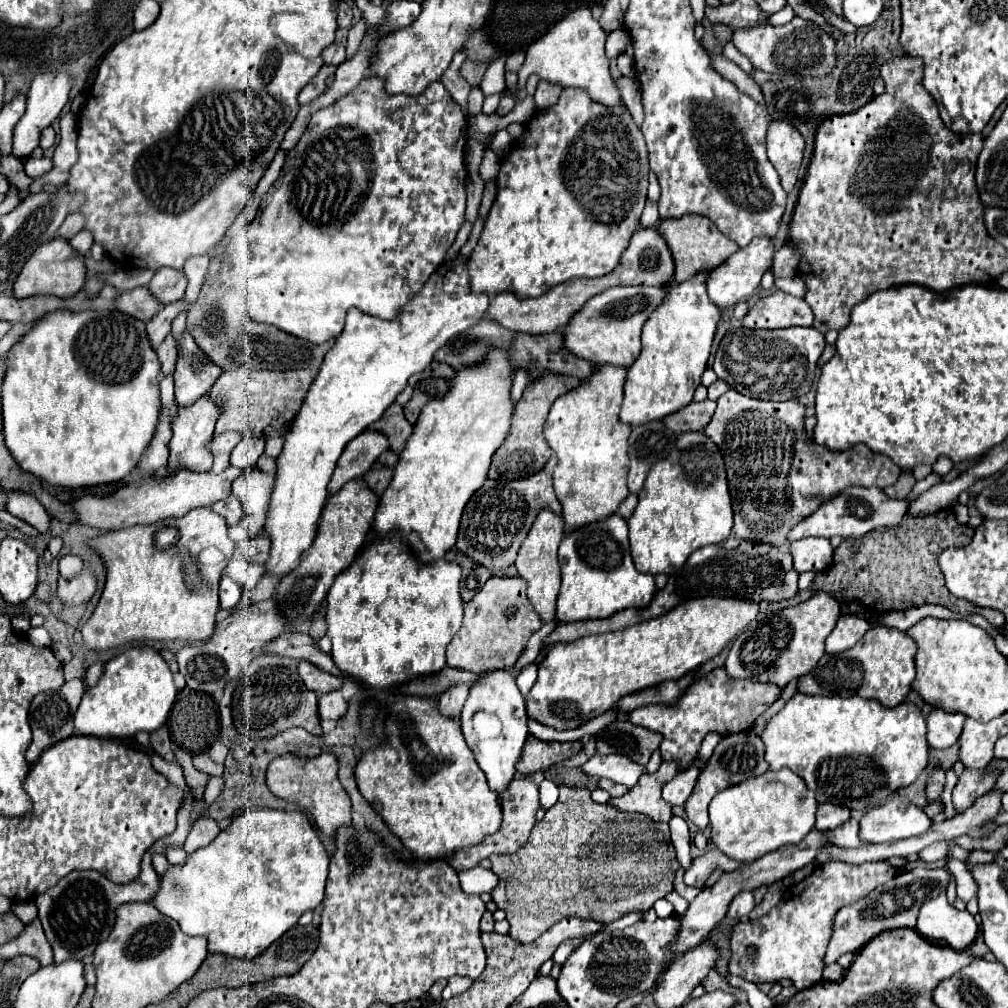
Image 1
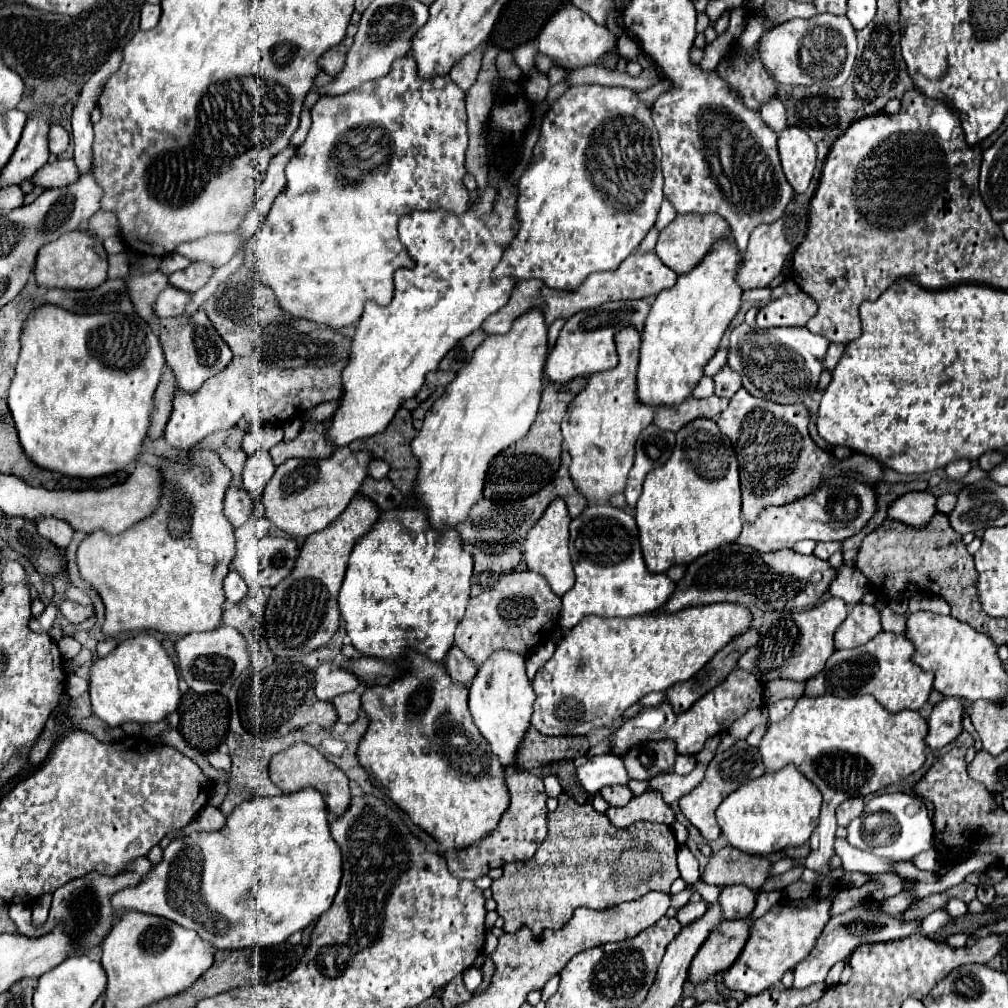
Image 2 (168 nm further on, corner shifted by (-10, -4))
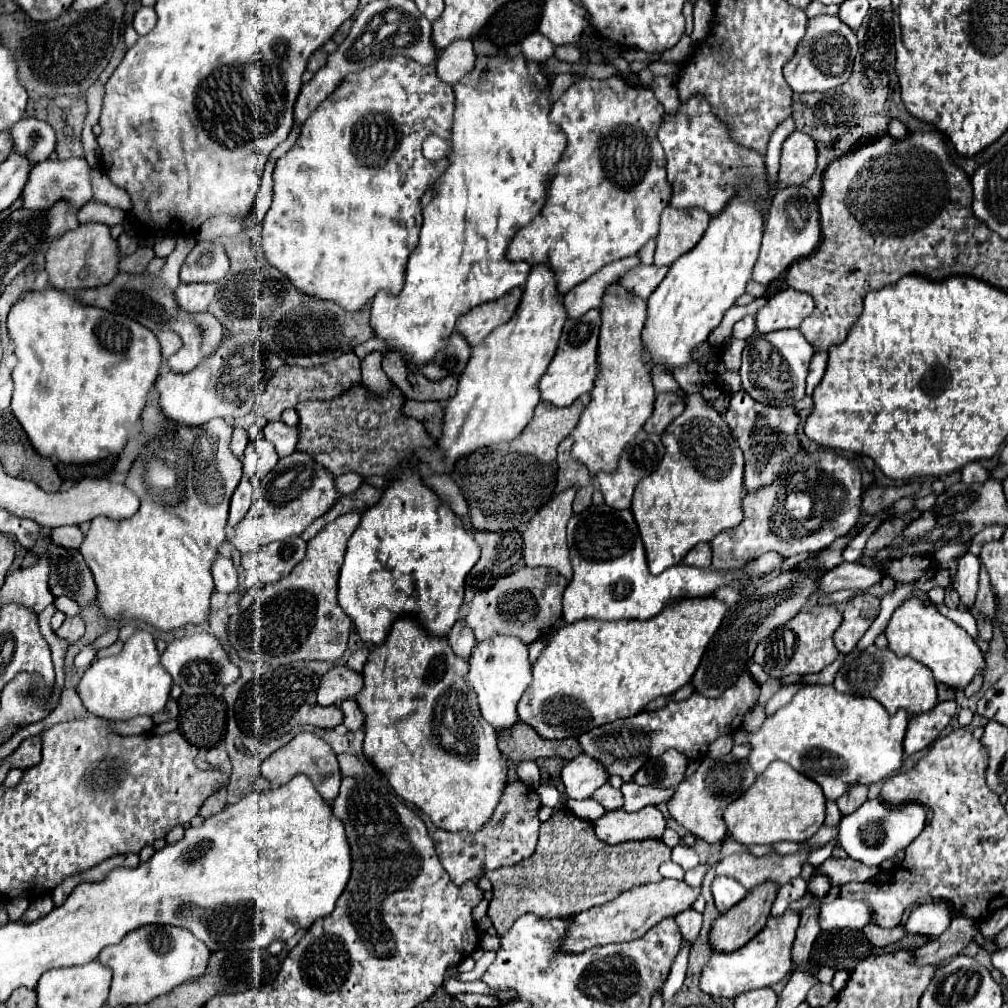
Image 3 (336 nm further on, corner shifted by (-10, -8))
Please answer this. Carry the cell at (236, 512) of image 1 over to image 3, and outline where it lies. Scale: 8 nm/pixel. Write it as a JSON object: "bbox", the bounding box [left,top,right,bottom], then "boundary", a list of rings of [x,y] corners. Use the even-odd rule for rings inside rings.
{"bbox":[228,477,254,527],"boundary":[[[244,477],[240,481],[240,485],[236,487],[232,501],[230,501],[230,515],[228,515],[230,527],[234,527],[238,523],[238,519],[242,519],[242,515],[246,515],[252,499],[254,499],[254,483],[250,483],[250,479]]]}

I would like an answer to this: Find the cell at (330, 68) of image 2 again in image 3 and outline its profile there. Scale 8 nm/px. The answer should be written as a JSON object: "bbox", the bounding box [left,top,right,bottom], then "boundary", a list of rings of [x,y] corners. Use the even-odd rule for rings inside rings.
{"bbox":[306,41,338,71],"boundary":[[[326,41],[320,49],[316,49],[314,53],[312,53],[312,57],[310,57],[310,61],[308,61],[308,65],[306,65],[306,69],[308,71],[318,71],[324,63],[326,63],[326,59],[328,59],[328,53],[330,51],[334,51],[334,47],[338,47],[334,41]]]}

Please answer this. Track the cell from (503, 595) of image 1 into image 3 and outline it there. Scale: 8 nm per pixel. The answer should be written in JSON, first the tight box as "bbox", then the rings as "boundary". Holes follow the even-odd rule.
{"bbox":[466,567,568,643],"boundary":[[[520,567],[514,573],[502,575],[490,589],[474,595],[470,609],[466,609],[466,623],[474,629],[476,641],[506,633],[532,643],[562,617],[562,593],[566,587],[568,579],[552,567]]]}

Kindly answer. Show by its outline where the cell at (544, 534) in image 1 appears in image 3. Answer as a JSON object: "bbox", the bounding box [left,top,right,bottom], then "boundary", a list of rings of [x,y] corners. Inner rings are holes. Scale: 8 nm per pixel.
{"bbox":[522,487,576,579],"boundary":[[[574,487],[558,493],[554,499],[550,499],[546,505],[542,505],[538,509],[534,519],[528,521],[526,531],[522,533],[522,539],[524,539],[524,561],[526,561],[528,567],[538,567],[538,565],[540,567],[554,567],[554,569],[560,571],[560,575],[570,579],[572,565],[570,565],[568,545],[566,545],[566,523],[572,517],[574,495],[576,495]]]}

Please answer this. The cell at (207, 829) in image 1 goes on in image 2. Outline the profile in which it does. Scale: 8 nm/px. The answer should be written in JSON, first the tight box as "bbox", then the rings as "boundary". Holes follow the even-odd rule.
{"bbox":[184,805,226,833],"boundary":[[[206,805],[206,807],[194,817],[194,821],[184,829],[184,833],[192,833],[192,831],[212,833],[212,831],[224,829],[224,825],[226,825],[226,817],[220,813],[220,809],[216,809],[216,807],[212,807],[212,805]]]}

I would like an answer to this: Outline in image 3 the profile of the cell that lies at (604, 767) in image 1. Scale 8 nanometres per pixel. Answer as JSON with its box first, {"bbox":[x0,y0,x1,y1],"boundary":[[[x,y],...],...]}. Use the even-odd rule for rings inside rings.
{"bbox":[560,753,608,799],"boundary":[[[582,753],[572,761],[566,761],[560,771],[560,779],[564,783],[568,799],[592,797],[592,793],[606,783],[606,777],[608,777],[606,769],[598,761]]]}

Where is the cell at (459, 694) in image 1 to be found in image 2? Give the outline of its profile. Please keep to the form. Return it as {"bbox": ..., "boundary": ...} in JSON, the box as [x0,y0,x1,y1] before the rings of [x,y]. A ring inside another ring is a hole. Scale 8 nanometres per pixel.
{"bbox":[444,645,478,687],"boundary":[[[456,645],[448,651],[444,665],[446,665],[448,675],[454,679],[454,683],[462,683],[464,687],[470,687],[470,683],[476,677],[476,671],[478,671],[474,667],[474,663],[470,663],[466,659],[466,655],[462,655],[462,651]]]}

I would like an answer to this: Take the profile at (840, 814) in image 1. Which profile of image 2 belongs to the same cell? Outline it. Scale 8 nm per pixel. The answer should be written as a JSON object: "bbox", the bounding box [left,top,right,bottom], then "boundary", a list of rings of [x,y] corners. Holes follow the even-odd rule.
{"bbox":[836,799,864,827],"boundary":[[[850,799],[838,807],[836,821],[838,821],[838,825],[848,827],[848,823],[852,819],[856,819],[858,815],[862,815],[862,811],[864,811],[864,801],[862,799]]]}

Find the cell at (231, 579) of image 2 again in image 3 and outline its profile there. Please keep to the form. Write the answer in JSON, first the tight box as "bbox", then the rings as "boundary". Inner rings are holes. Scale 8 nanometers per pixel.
{"bbox":[212,555,238,593],"boundary":[[[216,555],[214,565],[212,565],[212,579],[214,579],[214,585],[218,591],[222,591],[222,593],[236,591],[236,587],[238,587],[236,569],[234,569],[230,557]]]}

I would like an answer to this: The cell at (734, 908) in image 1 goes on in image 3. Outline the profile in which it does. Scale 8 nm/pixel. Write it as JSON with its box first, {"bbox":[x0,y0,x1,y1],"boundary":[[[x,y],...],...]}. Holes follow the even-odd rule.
{"bbox":[712,877,746,913],"boundary":[[[716,877],[712,883],[714,901],[720,913],[726,913],[732,905],[736,905],[742,897],[746,897],[746,889],[732,877]]]}

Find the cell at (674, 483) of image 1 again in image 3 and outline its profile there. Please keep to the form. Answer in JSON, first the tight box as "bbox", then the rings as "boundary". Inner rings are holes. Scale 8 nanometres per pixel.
{"bbox":[630,393,744,575],"boundary":[[[702,393],[686,395],[684,405],[682,415],[662,433],[666,453],[658,469],[638,483],[630,507],[654,575],[678,565],[694,545],[712,541],[720,531],[736,527],[744,517],[744,457],[728,423]]]}

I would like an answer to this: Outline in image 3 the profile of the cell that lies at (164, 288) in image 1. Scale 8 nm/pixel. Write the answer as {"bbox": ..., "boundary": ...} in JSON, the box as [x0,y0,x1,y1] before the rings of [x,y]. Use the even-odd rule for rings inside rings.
{"bbox":[180,241,230,283],"boundary":[[[198,241],[180,269],[180,281],[212,283],[224,279],[228,269],[230,269],[228,255],[218,241]]]}

